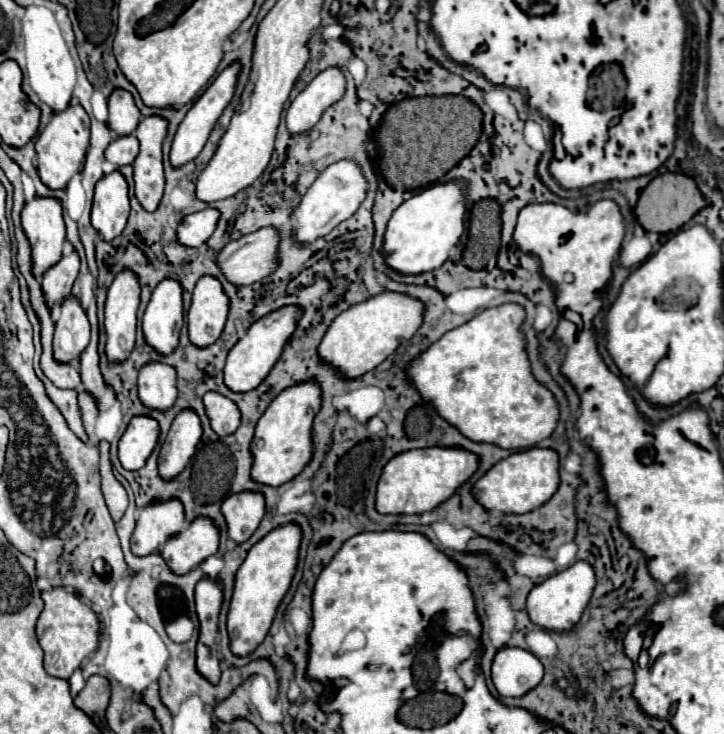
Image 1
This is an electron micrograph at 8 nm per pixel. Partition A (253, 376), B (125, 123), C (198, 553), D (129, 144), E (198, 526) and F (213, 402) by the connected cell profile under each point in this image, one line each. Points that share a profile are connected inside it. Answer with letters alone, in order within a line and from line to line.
A
B
C E
D
F

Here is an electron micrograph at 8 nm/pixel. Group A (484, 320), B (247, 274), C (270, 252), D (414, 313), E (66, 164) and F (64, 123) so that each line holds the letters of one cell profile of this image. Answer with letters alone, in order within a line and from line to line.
A
B C
D
E F

